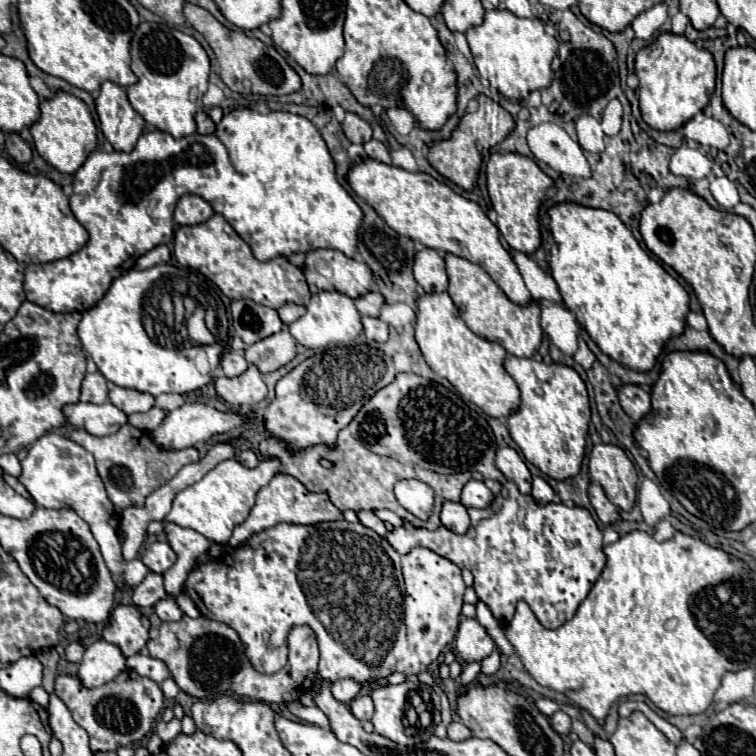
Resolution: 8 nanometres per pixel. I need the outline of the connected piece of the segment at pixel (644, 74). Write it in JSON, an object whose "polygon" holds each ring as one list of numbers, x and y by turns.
{"polygon":[[660,33,652,45,638,51,636,77,640,81,638,103,640,103,642,119,656,131,674,131,674,129,680,129,686,121,690,121,698,111,702,111,710,103,710,97,714,93,714,85,716,85,716,67,714,67,712,55,706,49,698,49,684,35]]}

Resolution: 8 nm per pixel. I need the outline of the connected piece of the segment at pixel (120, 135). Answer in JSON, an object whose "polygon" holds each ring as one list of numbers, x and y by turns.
{"polygon":[[102,83,96,97,96,111,104,137,116,151,132,151,144,131,144,119,132,109,126,91,116,83]]}

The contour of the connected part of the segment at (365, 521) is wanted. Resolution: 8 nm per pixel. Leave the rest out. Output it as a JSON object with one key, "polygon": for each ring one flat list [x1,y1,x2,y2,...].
{"polygon":[[358,511,358,517,360,517,360,521,362,521,362,525,366,525,366,527,370,527,370,529,374,529,380,537,384,537,386,535,386,527,384,523,374,513,368,513,368,511]]}

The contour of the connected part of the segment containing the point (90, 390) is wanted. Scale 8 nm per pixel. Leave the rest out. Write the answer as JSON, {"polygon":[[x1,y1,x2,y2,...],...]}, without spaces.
{"polygon":[[100,371,84,375,80,401,88,401,88,403,106,403,108,401,108,381,104,379,104,375]]}

